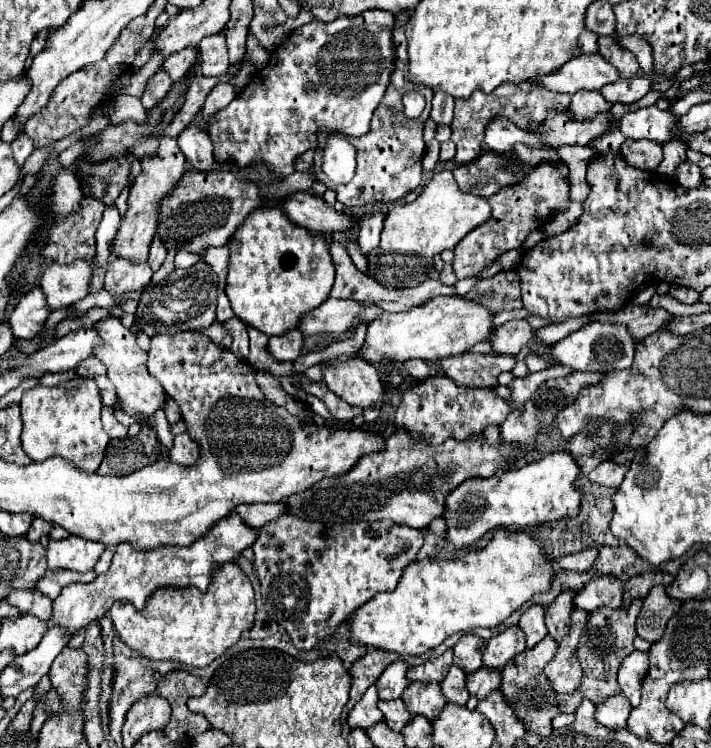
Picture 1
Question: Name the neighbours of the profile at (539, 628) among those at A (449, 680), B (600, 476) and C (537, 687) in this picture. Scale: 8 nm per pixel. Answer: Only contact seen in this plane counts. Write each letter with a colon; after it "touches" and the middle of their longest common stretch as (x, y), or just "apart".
A: apart
B: apart
C: touches (537, 642)

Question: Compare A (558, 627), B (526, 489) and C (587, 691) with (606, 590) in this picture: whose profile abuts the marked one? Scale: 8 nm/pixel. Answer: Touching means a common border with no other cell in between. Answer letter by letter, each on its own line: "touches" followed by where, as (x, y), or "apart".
A: touches (572, 599)
B: apart
C: touches (606, 606)

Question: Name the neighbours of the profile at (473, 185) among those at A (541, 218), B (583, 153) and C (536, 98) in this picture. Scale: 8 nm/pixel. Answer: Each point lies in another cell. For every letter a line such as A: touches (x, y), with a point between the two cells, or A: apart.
A: touches (524, 179)
B: touches (559, 154)
C: touches (469, 161)

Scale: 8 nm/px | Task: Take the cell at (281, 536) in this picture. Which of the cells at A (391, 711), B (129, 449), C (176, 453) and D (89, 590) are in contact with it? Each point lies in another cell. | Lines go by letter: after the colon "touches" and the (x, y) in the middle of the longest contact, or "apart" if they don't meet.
A: apart
B: apart
C: apart
D: touches (256, 539)

